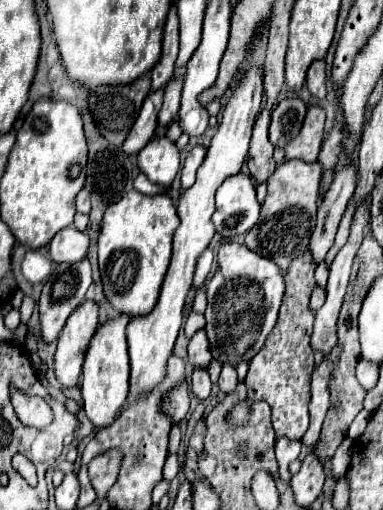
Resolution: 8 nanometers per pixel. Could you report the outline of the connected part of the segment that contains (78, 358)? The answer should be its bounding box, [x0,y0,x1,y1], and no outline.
[53,301,99,387]

